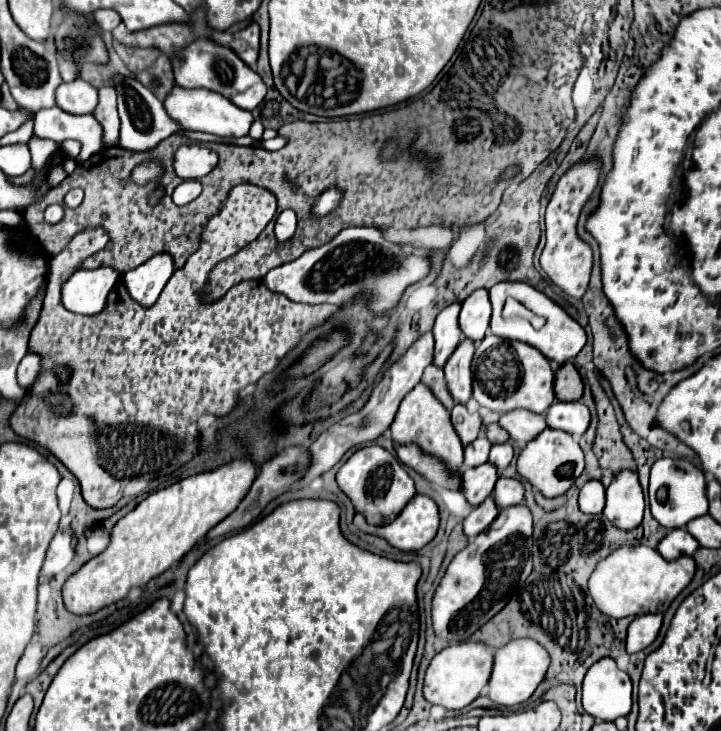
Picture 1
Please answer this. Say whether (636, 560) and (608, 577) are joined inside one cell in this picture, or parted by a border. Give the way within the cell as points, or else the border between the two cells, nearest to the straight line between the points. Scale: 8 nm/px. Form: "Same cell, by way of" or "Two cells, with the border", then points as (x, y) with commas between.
Same cell, by way of (621, 563)

